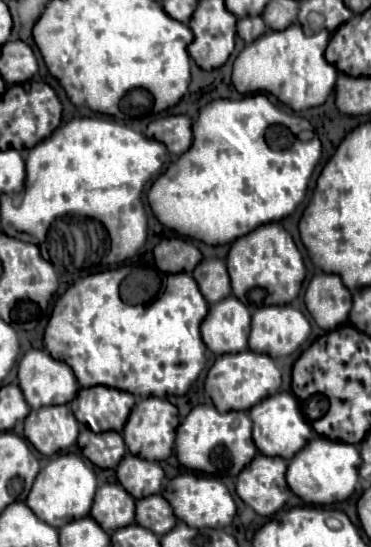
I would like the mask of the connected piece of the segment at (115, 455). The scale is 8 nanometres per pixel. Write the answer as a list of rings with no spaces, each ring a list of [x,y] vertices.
[[[89,428],[81,430],[77,440],[85,458],[99,468],[115,468],[125,456],[125,442],[117,432],[95,434]]]

